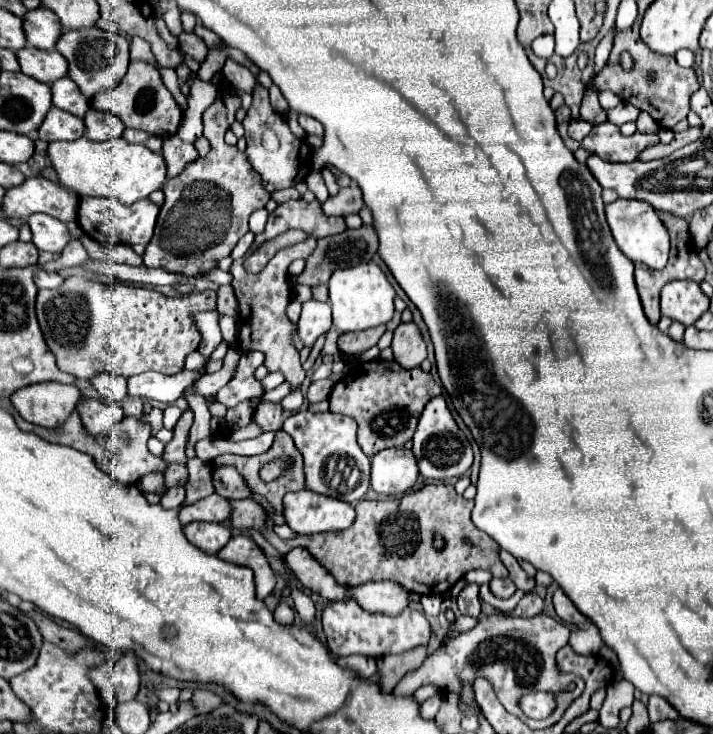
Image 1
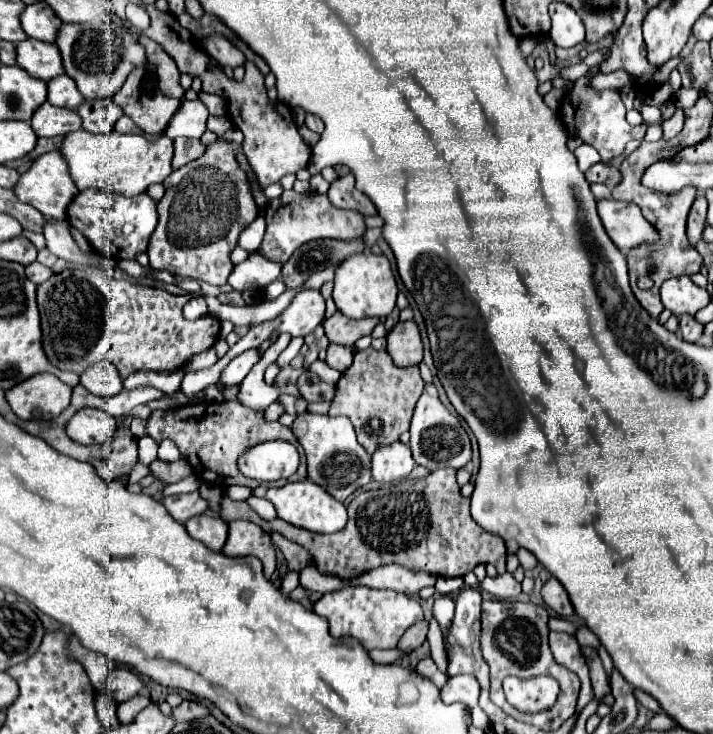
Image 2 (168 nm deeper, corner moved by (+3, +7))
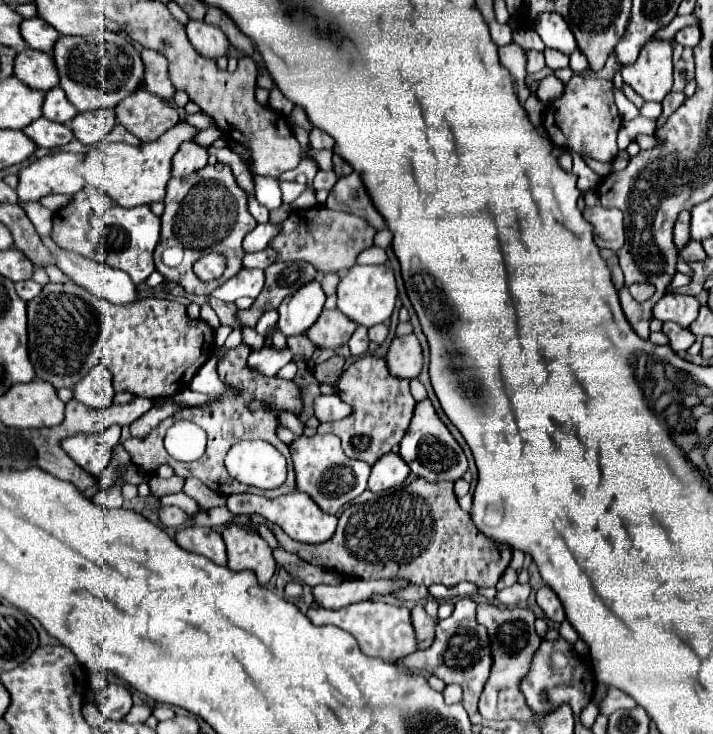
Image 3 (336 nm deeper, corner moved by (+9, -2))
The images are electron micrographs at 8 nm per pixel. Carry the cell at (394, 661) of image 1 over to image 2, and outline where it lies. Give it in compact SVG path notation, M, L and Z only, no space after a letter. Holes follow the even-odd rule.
M421 620L421 622L415 622L405 634L403 638L399 640L399 648L405 650L405 652L411 652L415 648L419 648L425 638L427 638L427 628L429 628L429 622L427 620Z

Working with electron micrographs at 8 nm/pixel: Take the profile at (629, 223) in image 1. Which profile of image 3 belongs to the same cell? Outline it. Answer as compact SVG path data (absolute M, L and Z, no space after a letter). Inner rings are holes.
M595 205L587 207L583 215L593 225L597 247L611 251L619 251L623 247L625 227L623 227L623 213L619 209L605 209L601 205Z

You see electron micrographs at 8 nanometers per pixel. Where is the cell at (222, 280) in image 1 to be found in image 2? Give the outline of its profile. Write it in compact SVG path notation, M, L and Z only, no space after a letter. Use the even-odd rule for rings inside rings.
M251 254L245 262L237 264L229 276L233 290L263 290L267 284L277 280L281 274L281 264L267 260L261 254Z

